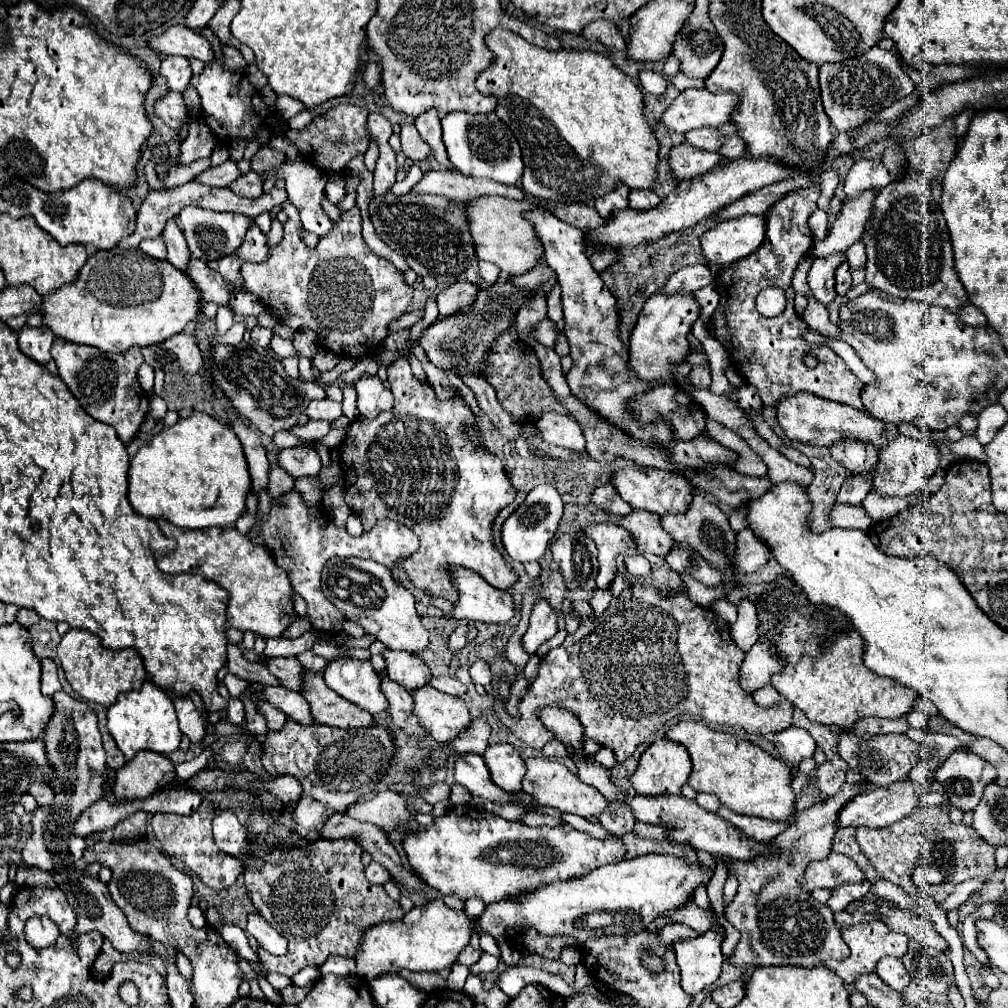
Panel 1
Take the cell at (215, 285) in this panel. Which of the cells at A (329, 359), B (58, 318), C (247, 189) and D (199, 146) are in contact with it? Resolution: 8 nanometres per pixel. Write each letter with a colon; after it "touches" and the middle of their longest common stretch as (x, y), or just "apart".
A: apart
B: touches (196, 286)
C: apart
D: apart

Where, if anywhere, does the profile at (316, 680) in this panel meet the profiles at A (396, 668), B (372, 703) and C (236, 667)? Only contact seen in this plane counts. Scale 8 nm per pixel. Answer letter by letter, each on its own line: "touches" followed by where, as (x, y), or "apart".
A: apart
B: touches (344, 697)
C: apart

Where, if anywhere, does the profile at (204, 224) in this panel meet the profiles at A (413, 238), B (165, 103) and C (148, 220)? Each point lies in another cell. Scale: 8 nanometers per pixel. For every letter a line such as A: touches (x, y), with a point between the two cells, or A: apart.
A: apart
B: apart
C: touches (215, 211)

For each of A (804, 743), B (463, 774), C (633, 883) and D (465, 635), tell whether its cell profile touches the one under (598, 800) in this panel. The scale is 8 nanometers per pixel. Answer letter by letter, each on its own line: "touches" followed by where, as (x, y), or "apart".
A: apart
B: touches (531, 795)
C: apart
D: apart

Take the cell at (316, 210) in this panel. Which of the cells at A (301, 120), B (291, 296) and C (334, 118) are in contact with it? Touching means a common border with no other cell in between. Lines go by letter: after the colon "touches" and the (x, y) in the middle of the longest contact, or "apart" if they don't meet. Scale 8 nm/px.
A: apart
B: touches (298, 211)
C: touches (316, 165)

